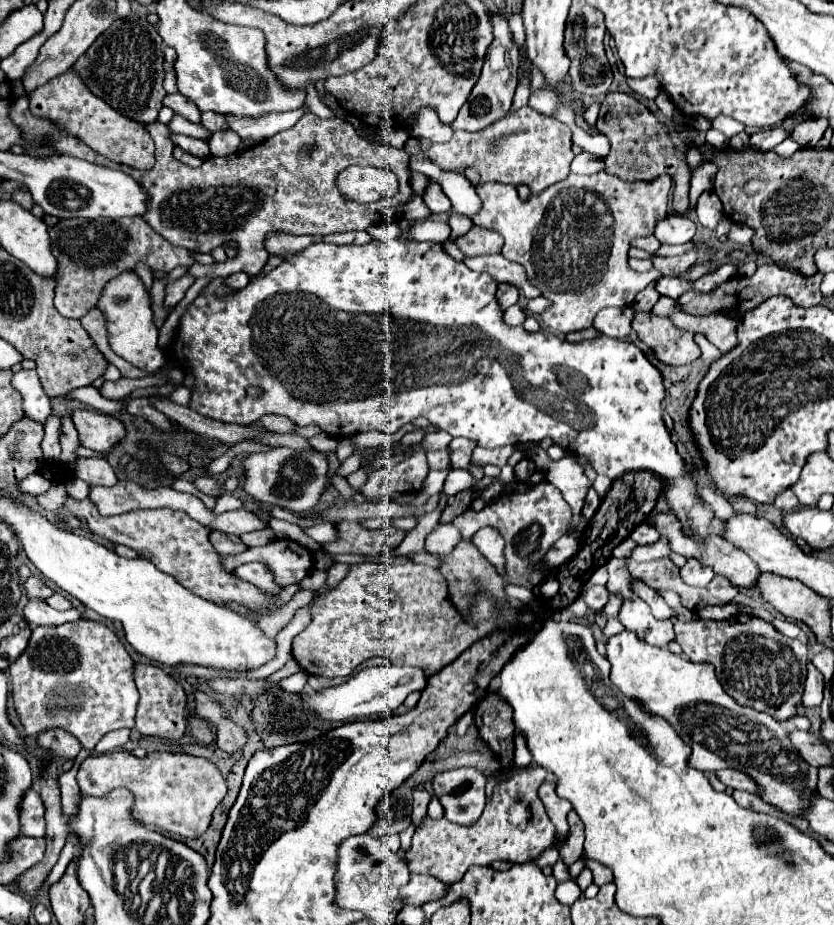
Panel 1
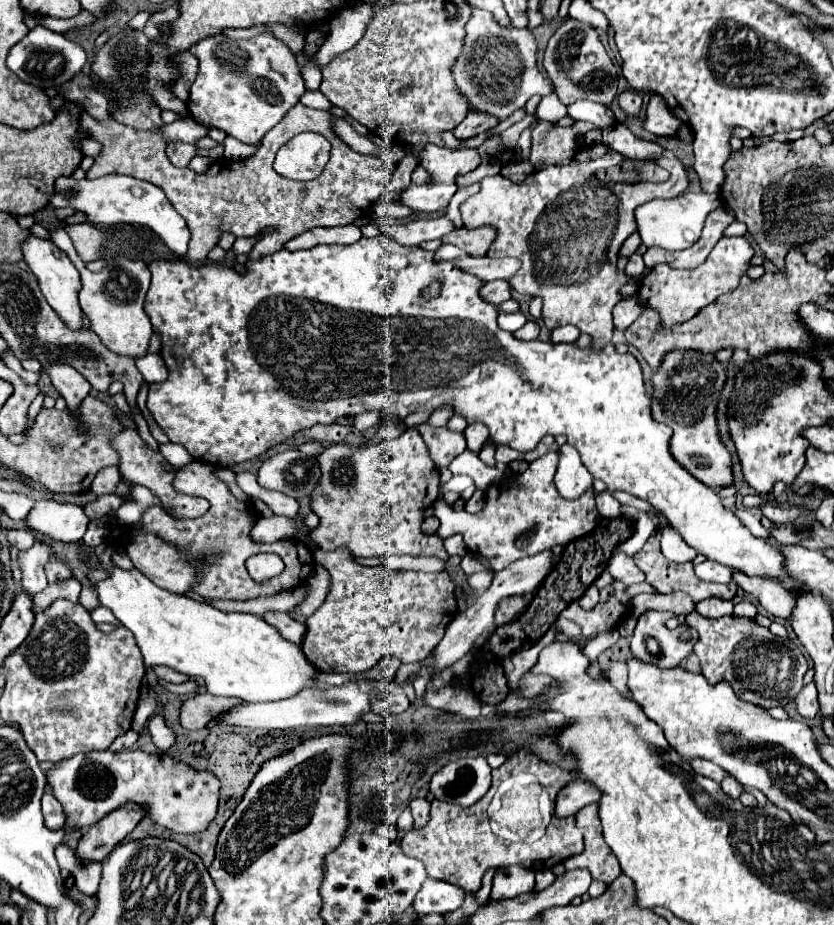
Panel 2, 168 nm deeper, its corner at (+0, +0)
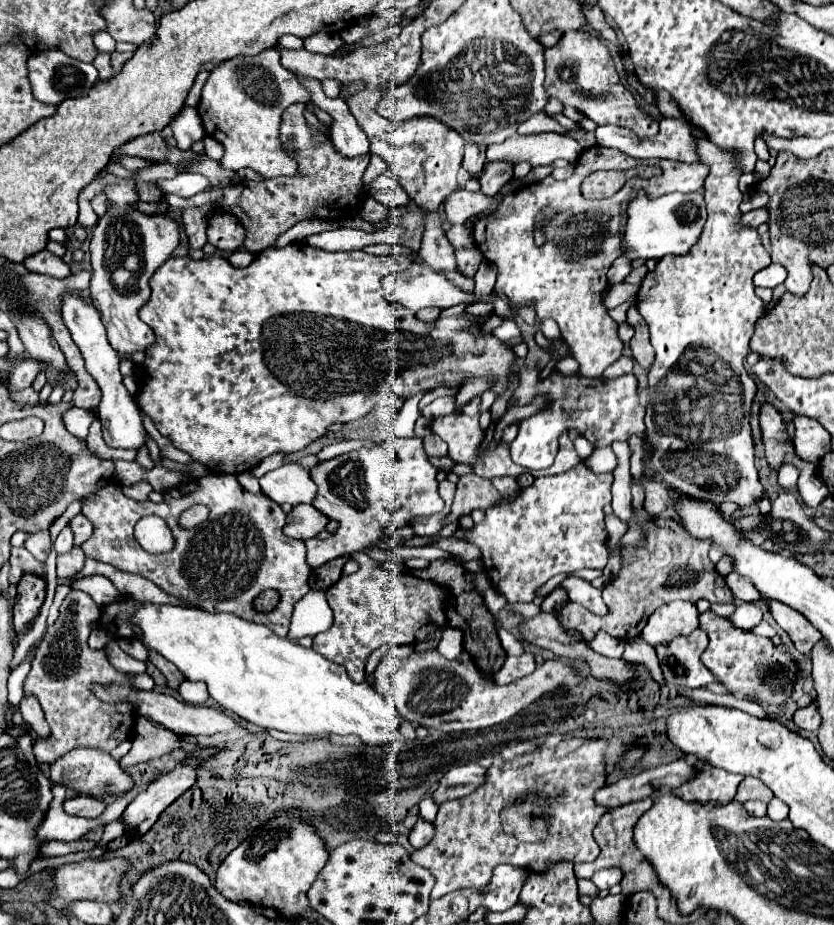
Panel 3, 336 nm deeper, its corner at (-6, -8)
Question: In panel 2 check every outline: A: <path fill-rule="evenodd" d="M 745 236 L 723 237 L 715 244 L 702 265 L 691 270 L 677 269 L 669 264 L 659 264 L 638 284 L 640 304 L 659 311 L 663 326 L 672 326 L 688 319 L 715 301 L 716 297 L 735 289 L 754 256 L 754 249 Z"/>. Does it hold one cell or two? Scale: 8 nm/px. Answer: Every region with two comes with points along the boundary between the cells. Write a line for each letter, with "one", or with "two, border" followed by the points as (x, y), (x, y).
A: one

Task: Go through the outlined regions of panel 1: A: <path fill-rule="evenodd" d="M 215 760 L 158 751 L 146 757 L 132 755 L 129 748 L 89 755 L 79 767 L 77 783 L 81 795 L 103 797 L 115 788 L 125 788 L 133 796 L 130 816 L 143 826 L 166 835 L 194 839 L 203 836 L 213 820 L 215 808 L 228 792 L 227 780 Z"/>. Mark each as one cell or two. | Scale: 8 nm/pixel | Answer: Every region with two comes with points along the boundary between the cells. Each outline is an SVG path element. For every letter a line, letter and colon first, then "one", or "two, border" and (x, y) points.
A: one

